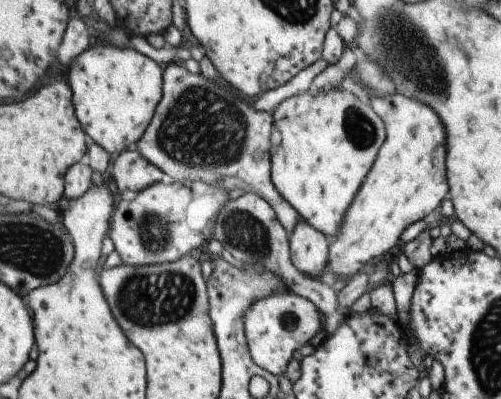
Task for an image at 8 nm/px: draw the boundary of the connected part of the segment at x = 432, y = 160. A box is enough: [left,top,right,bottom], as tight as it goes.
[321,95,447,281]

